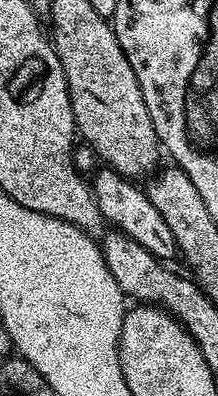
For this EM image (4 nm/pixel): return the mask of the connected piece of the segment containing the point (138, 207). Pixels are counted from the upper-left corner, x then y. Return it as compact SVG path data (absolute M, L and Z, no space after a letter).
M107 166L101 167L91 177L90 183L92 193L96 196L96 209L107 223L108 220L112 223L109 225L115 231L134 238L134 242L138 242L138 246L145 248L149 254L161 262L172 262L168 260L177 259L174 234L170 234L170 226L166 226L162 214L158 214L158 210L154 210L154 202L150 202L147 191L141 185L140 188L136 185L139 183L133 182L129 177L121 176L115 168Z

